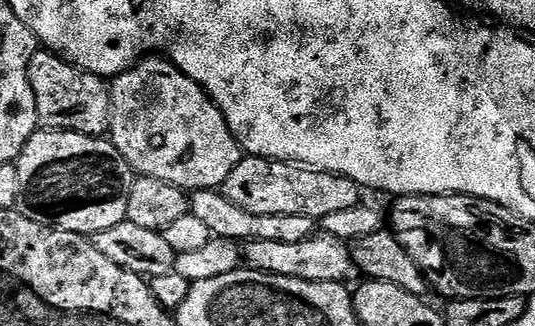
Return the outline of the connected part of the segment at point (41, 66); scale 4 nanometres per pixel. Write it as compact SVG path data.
M37 51L30 59L34 99L40 125L52 131L81 133L87 137L104 137L112 123L112 98L105 78L80 69L71 61L51 51Z

